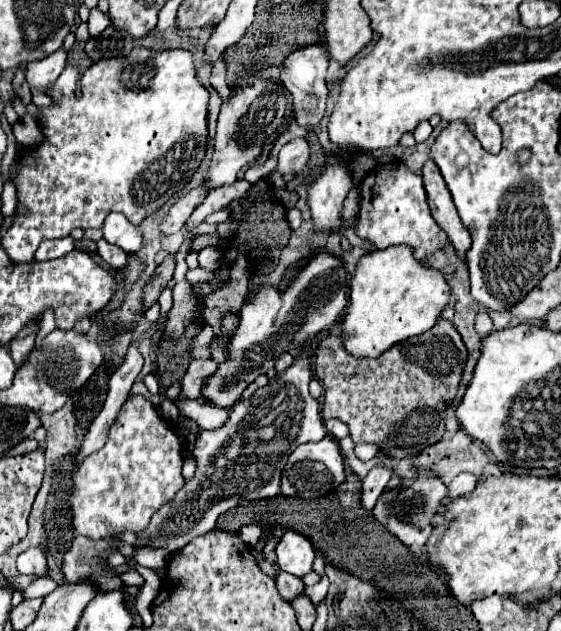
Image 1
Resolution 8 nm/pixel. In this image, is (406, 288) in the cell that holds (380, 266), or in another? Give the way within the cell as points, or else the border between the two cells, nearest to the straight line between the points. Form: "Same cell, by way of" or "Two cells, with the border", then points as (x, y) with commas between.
Same cell, by way of (395, 272)

